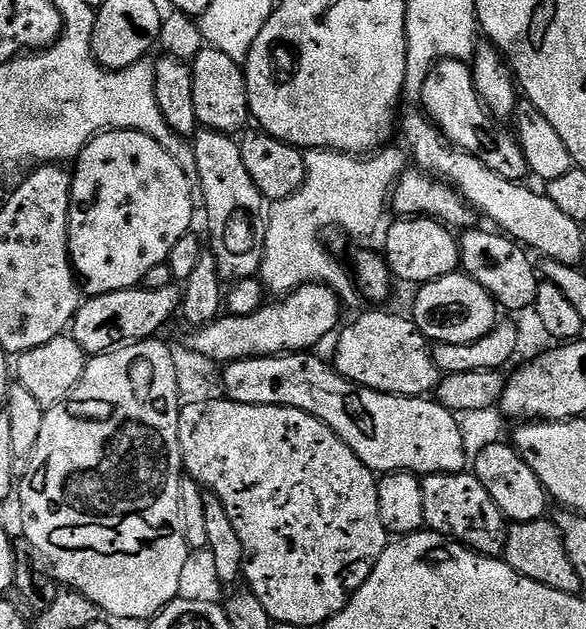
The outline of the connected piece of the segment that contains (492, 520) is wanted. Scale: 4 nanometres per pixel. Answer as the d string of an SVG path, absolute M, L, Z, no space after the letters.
M472 473L459 475L427 475L421 479L423 489L423 513L425 527L437 531L446 539L470 547L478 555L501 557L505 554L505 542L509 527L504 515L491 501L491 493L479 485Z

